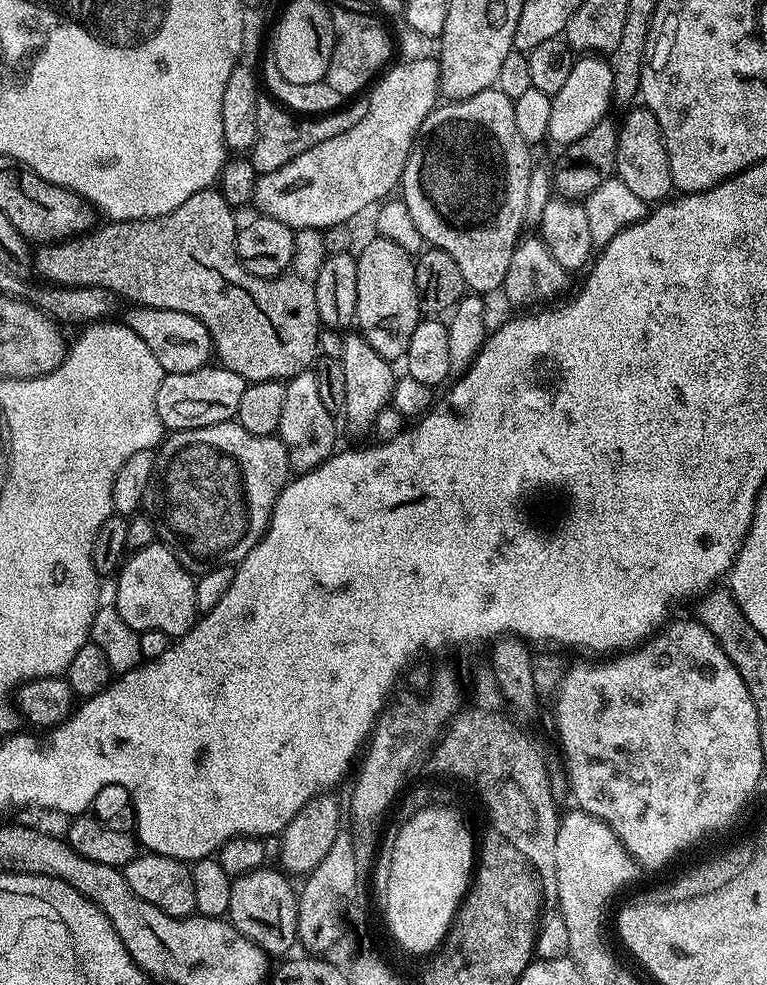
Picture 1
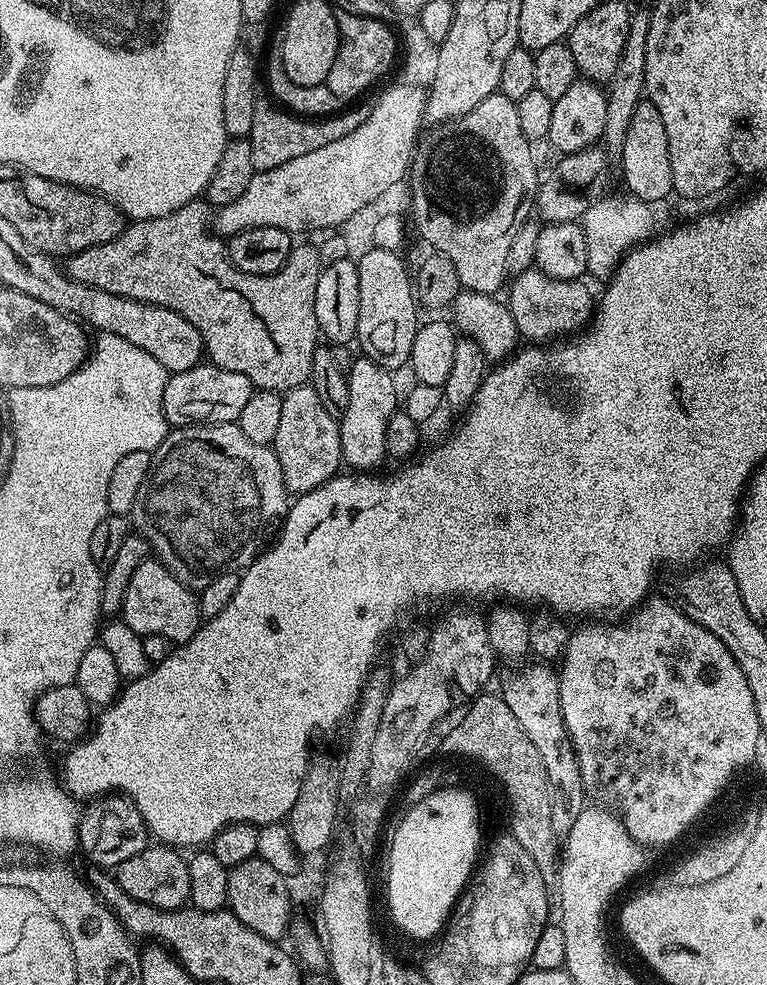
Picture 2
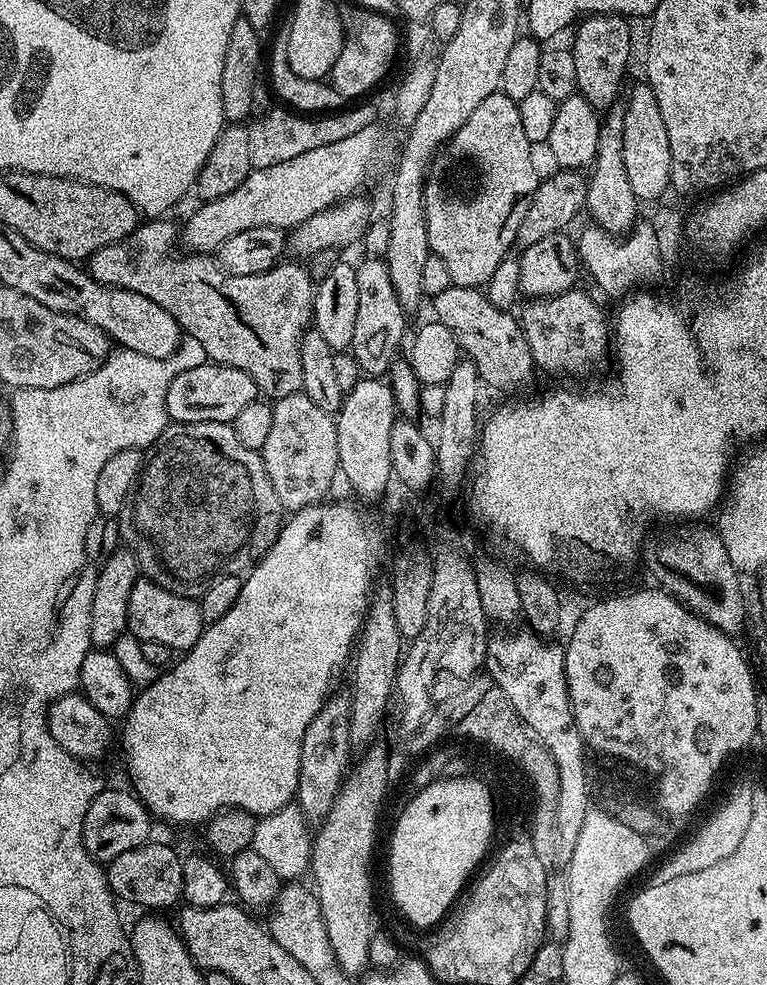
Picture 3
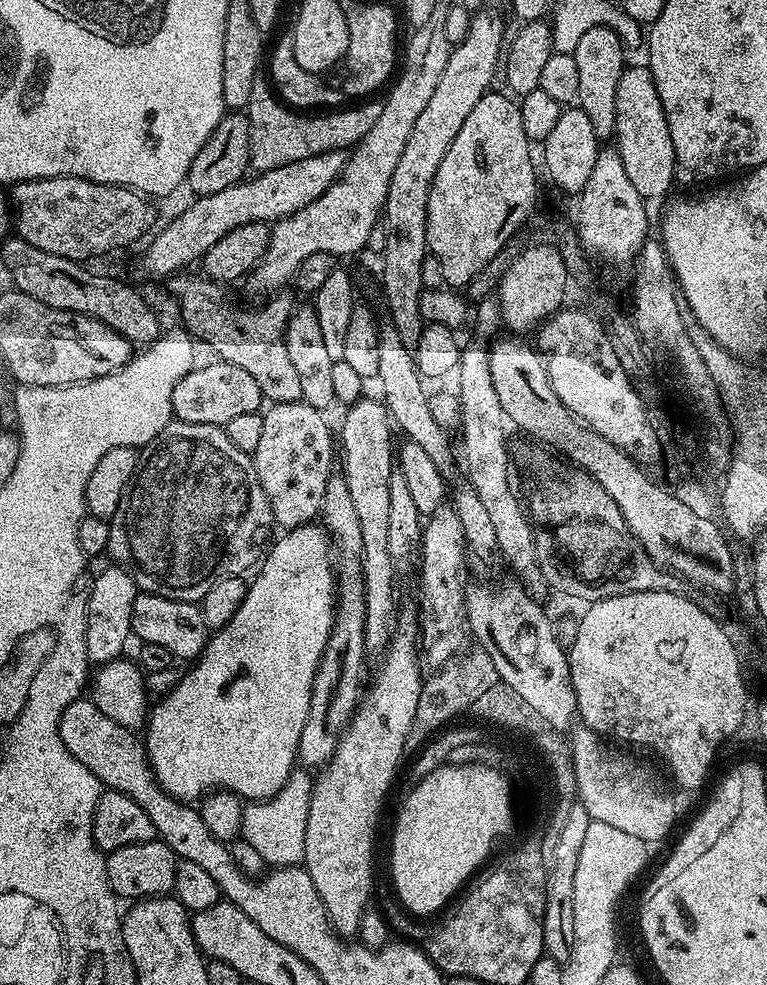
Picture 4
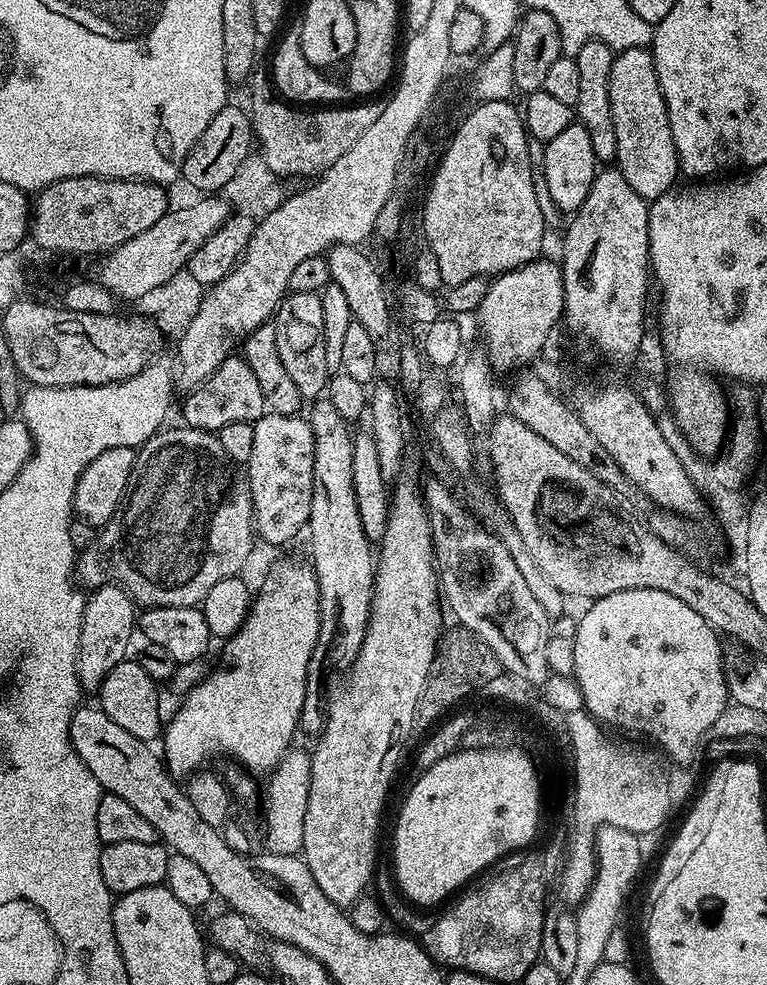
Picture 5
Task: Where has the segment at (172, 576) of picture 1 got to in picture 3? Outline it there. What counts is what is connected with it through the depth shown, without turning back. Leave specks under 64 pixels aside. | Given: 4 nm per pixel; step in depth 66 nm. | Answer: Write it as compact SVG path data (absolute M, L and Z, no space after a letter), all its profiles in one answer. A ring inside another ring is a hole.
M147 578L137 580L134 590L130 590L128 632L141 642L162 642L162 646L172 649L173 653L183 654L198 642L205 627L200 605L191 596L174 594Z

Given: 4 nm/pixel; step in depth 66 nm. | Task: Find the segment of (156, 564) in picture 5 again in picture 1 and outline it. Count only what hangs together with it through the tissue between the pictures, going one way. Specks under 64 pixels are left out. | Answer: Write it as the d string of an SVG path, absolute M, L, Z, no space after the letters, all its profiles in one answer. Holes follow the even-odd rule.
M227 420L214 426L173 431L159 445L156 452L156 469L152 472L152 481L148 483L148 492L144 495L143 507L146 509L147 515L156 528L157 537L175 552L176 556L180 559L182 567L193 574L203 574L222 566L239 565L240 561L246 559L250 554L250 550L254 550L256 543L267 532L268 523L272 521L272 511L276 505L276 499L280 497L280 491L284 489L284 485L288 483L289 479L288 448L283 440L276 436L255 436L254 434L250 434L250 430L246 430L239 422Z

